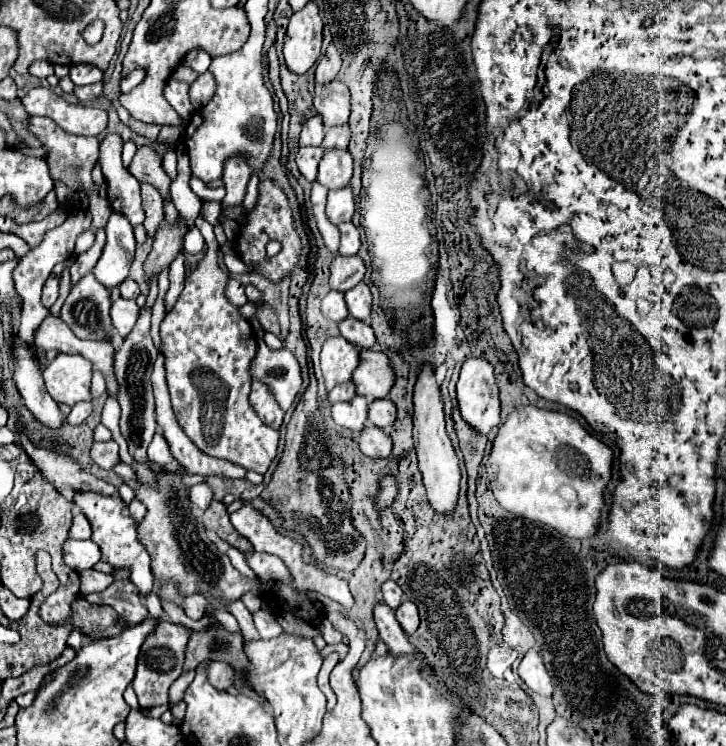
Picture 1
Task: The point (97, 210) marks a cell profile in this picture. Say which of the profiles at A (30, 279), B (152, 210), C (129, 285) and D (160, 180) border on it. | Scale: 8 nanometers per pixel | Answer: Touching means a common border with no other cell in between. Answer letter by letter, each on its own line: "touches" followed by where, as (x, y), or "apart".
A: touches (90, 216)
B: apart
C: apart
D: apart

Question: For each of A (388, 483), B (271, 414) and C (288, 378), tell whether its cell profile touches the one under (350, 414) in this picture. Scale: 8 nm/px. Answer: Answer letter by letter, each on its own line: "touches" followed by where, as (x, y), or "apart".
A: apart
B: apart
C: apart

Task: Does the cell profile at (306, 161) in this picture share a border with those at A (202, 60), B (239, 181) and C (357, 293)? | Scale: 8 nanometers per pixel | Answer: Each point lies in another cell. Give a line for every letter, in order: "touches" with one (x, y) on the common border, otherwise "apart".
A: apart
B: apart
C: apart

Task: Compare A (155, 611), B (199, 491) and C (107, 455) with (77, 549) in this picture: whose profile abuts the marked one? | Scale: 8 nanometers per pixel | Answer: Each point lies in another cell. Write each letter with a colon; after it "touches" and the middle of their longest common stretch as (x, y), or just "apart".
A: apart
B: apart
C: apart

